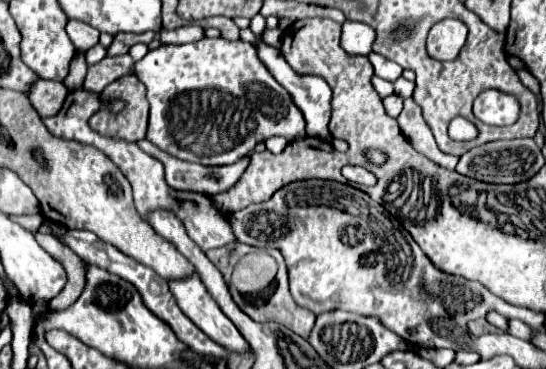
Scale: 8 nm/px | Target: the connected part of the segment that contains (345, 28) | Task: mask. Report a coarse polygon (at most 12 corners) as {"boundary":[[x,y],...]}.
{"boundary":[[350,19],[342,23],[342,49],[370,55],[376,33]]}

